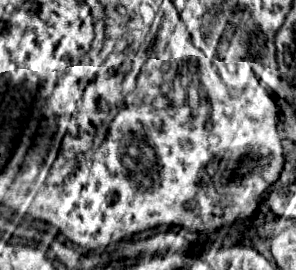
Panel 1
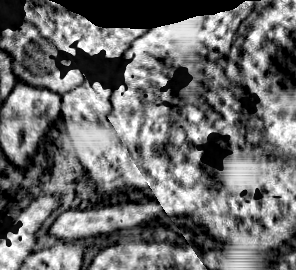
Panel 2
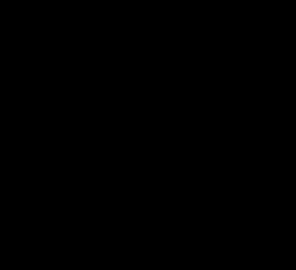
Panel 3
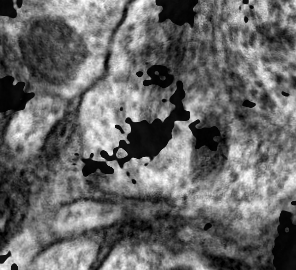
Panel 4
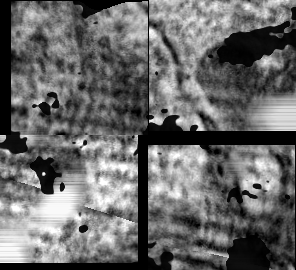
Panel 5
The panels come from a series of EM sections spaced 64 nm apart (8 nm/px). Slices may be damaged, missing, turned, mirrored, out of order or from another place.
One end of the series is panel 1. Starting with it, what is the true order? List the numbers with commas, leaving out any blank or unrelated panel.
1, 5, 4, 2

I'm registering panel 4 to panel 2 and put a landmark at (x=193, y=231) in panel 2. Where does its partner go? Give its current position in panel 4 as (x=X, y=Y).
(x=176, y=202)

